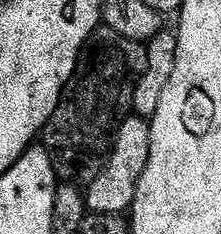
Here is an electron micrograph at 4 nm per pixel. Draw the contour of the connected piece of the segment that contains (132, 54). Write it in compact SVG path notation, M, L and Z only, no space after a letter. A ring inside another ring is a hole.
M105 27L98 28L91 35L82 56L78 58L74 74L70 76L70 84L62 92L56 111L50 116L50 122L40 134L41 144L50 150L50 157L63 182L77 183L85 187L96 179L96 175L100 175L100 171L106 166L110 150L114 147L114 135L120 124L117 113L118 104L122 101L122 92L125 91L126 85L127 89L137 85L144 70L146 70L146 45L143 42L124 39L124 35Z

